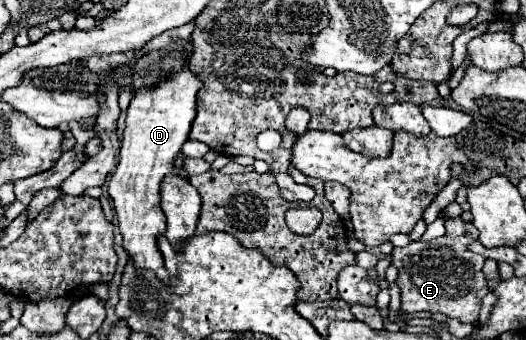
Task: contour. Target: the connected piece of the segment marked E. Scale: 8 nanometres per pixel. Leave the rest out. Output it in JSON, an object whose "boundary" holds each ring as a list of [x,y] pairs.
{"boundary":[[[449,218],[445,236],[395,248],[391,264],[399,270],[397,286],[401,288],[401,312],[441,312],[465,324],[475,324],[479,320],[481,298],[489,292],[489,286],[481,270],[485,258],[467,250],[473,240],[477,240],[477,228],[473,224],[465,224],[461,218]]]}

